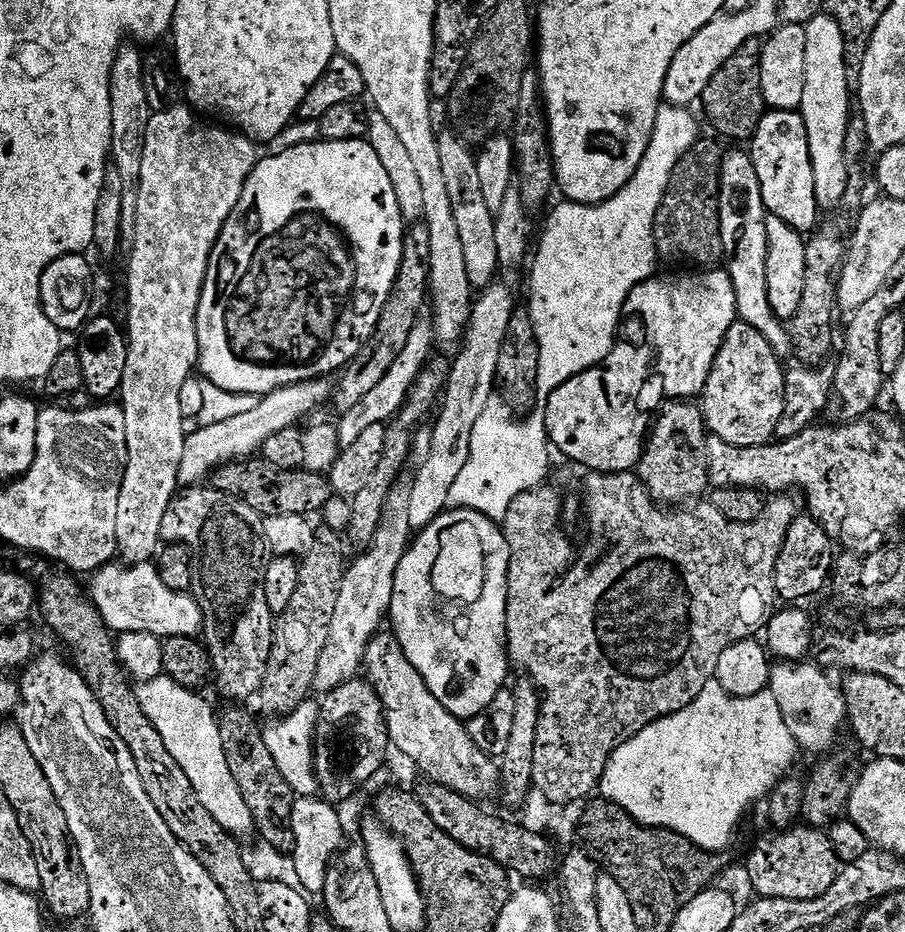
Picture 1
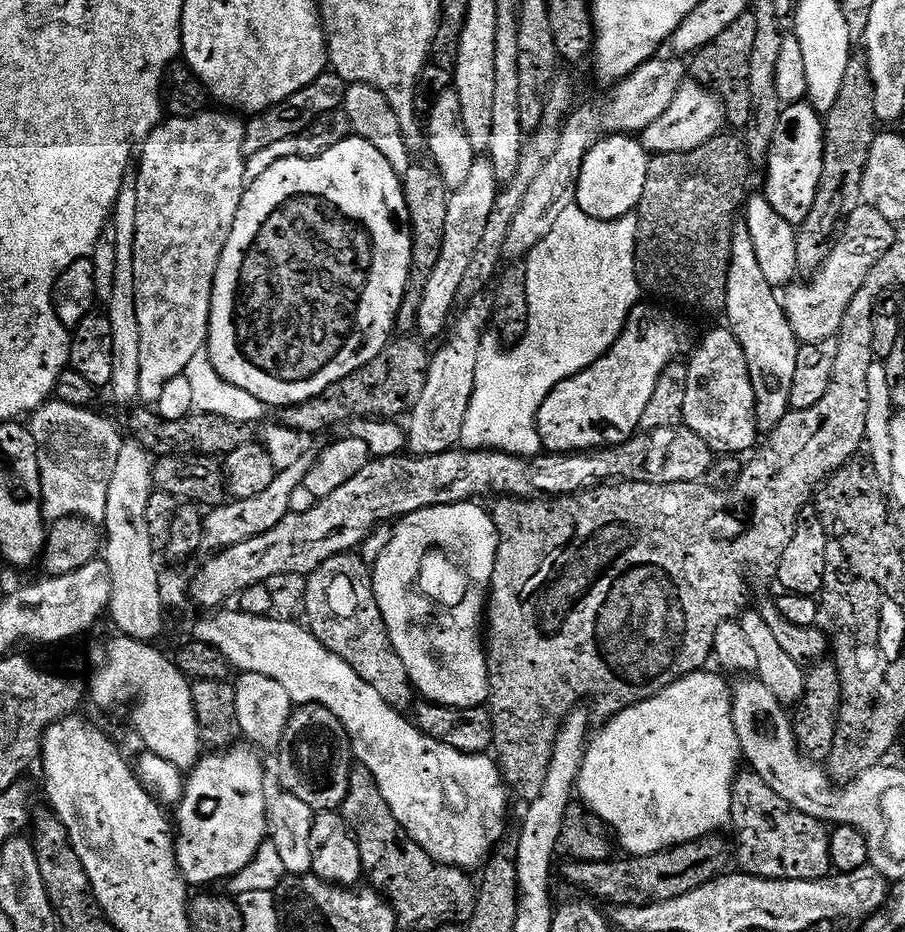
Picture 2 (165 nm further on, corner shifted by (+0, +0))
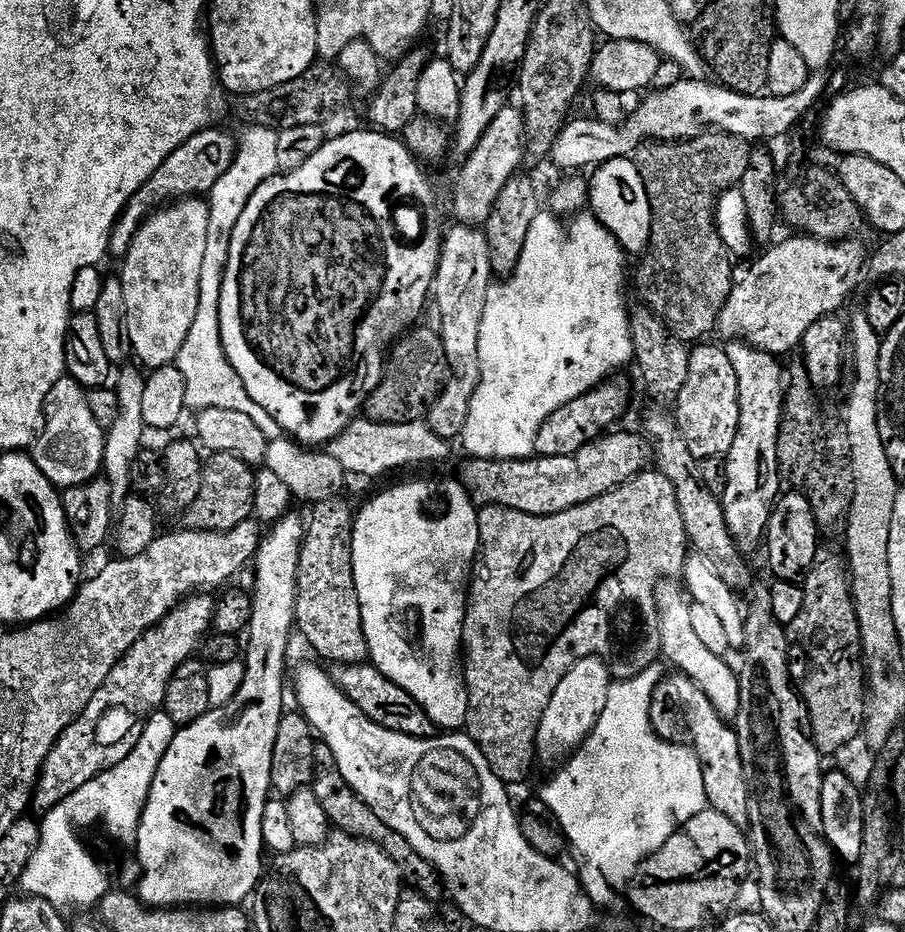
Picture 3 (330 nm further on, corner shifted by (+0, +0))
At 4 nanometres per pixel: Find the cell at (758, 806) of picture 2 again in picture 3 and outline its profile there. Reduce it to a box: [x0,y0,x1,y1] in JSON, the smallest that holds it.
[652,674,752,825]

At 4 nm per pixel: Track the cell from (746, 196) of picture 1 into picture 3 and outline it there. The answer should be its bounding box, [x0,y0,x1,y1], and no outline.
[722,342,786,554]

